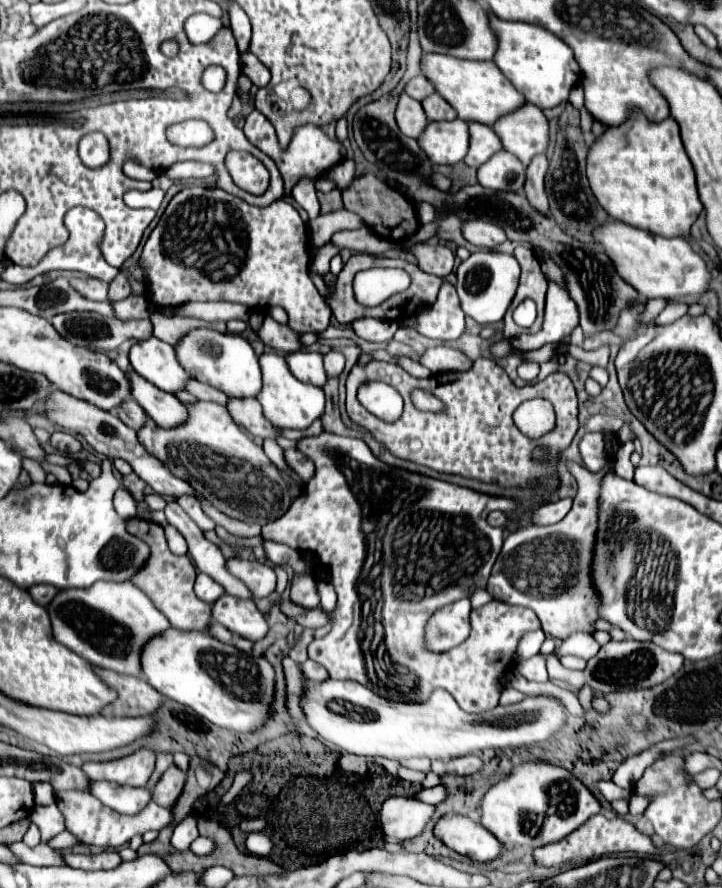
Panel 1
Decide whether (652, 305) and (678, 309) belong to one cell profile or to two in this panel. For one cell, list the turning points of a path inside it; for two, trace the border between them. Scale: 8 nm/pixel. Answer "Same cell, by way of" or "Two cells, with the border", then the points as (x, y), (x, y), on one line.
Two cells, with the border (652, 323), (652, 321), (666, 308), (666, 305), (668, 305), (668, 303), (671, 303), (671, 301)

